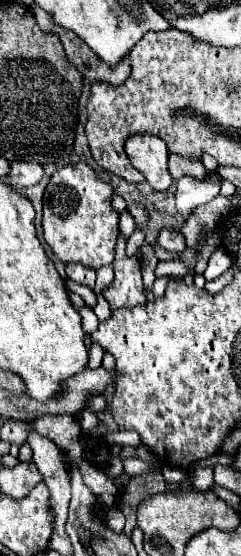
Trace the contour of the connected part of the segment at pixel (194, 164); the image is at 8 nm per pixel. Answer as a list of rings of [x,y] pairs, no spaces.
[[[171,153],[169,155],[169,173],[171,173],[173,181],[179,181],[181,175],[205,175],[205,169],[203,169],[201,161],[193,161],[189,157]]]

